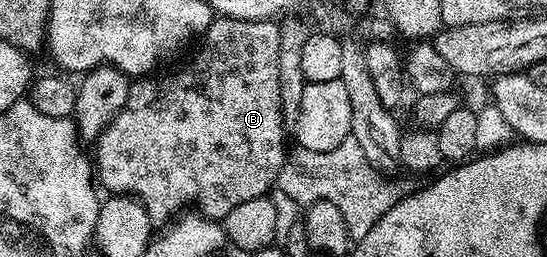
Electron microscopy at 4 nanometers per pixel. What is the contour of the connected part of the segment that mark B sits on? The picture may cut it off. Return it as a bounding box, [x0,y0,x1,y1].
[92,17,288,224]

